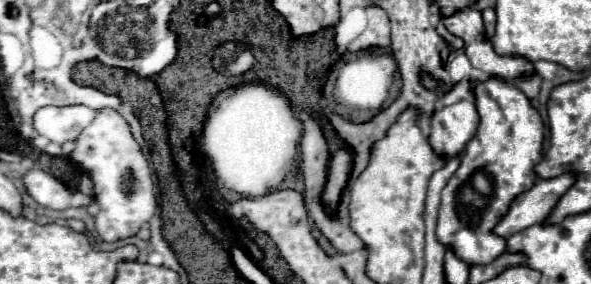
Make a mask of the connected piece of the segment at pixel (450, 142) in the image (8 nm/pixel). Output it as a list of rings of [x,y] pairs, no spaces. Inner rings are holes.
[[[459,100],[433,114],[429,142],[437,154],[453,158],[465,150],[465,144],[473,138],[473,132],[477,132],[477,108],[473,108],[473,100]]]

